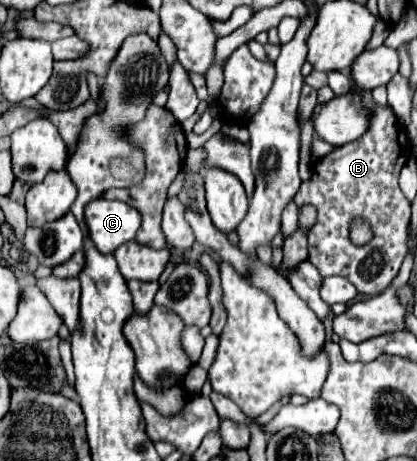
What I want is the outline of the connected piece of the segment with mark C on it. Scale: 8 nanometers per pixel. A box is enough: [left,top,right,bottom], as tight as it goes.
[85,199,141,253]

